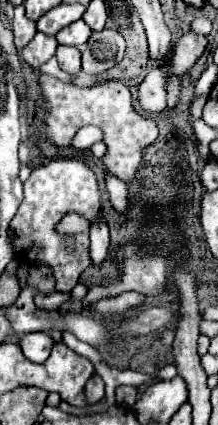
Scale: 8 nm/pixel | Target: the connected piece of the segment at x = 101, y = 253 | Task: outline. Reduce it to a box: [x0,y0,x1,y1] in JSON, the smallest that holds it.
[89,216,109,266]

